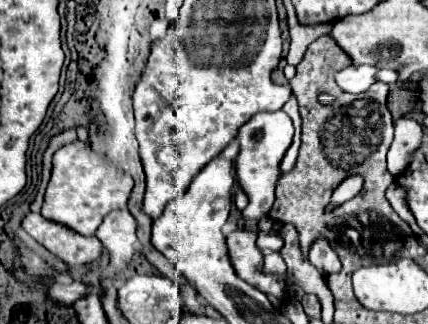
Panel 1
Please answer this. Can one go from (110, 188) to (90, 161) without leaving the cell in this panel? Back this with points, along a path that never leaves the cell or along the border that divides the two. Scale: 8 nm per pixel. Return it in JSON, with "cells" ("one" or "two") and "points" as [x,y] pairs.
{"cells":"one","points":[[110,169]]}

